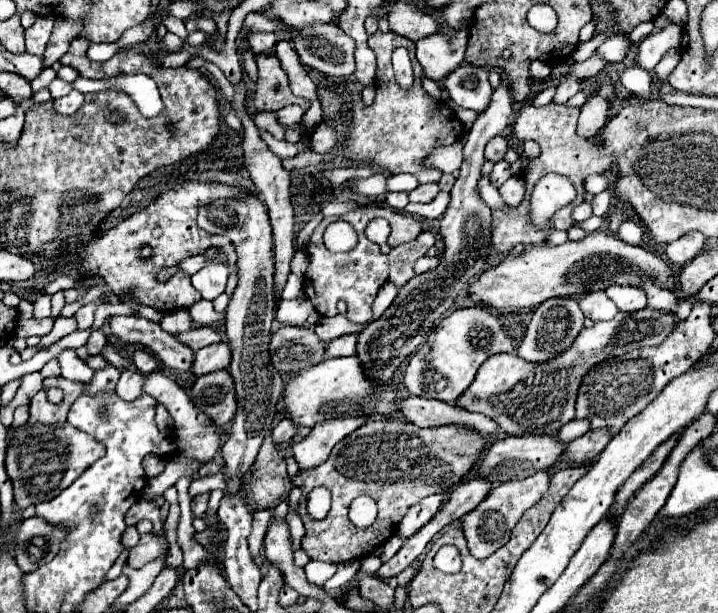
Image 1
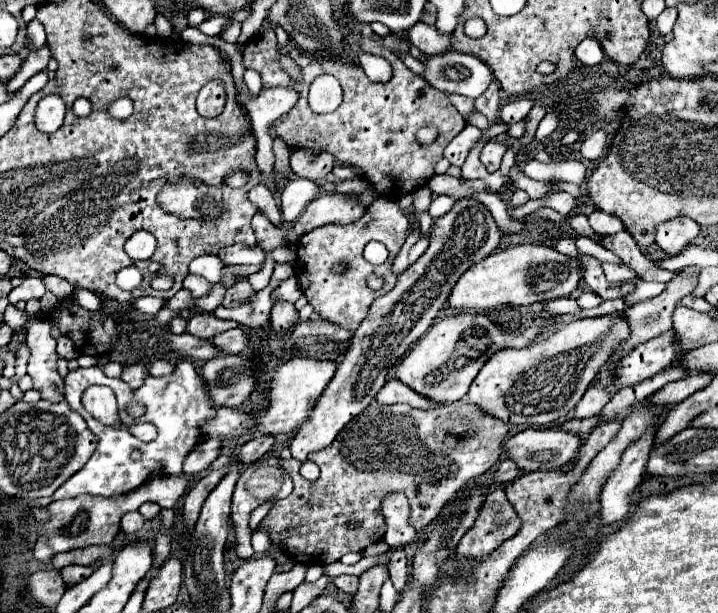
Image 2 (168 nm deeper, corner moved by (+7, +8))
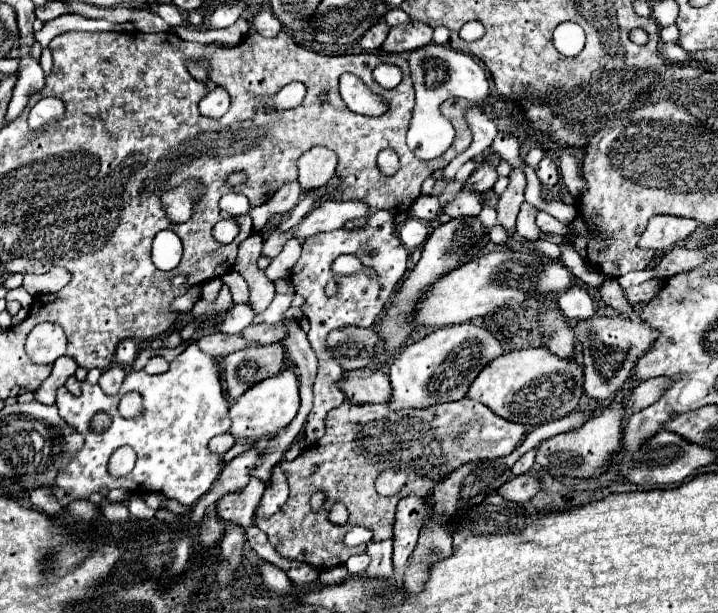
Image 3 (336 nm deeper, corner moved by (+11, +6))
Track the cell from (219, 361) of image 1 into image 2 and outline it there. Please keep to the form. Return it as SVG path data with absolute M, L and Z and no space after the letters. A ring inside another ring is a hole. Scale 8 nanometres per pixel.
M234 328L234 330L226 330L226 332L218 334L210 342L216 344L222 354L238 354L238 352L242 352L248 346L250 340L240 328Z

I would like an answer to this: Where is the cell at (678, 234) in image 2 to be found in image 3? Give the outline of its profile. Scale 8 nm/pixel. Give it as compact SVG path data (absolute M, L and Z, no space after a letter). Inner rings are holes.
M652 216L644 234L640 236L638 246L640 248L652 248L652 250L670 250L676 242L684 240L688 234L694 232L698 226L696 220L680 218L680 216Z

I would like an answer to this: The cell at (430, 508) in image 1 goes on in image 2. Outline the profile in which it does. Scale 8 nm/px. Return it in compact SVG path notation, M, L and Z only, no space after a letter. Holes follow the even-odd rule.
M388 494L388 498L384 500L382 512L386 516L386 534L384 534L384 542L388 546L404 546L408 542L414 540L414 536L418 534L418 530L410 524L410 504L404 496L400 494Z

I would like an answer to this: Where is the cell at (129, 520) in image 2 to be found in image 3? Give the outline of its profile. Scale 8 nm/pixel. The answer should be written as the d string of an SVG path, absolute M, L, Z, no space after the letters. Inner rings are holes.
M102 498L100 512L112 522L126 522L128 520L128 508L126 508L126 504L120 504L120 502L110 502L110 500Z

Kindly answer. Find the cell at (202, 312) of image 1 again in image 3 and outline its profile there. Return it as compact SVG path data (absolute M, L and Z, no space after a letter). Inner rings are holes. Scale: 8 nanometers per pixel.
M296 238L288 240L284 250L272 260L272 264L264 270L264 274L270 278L270 280L278 280L278 278L288 278L290 276L290 270L292 266L296 264L300 256L300 244Z

